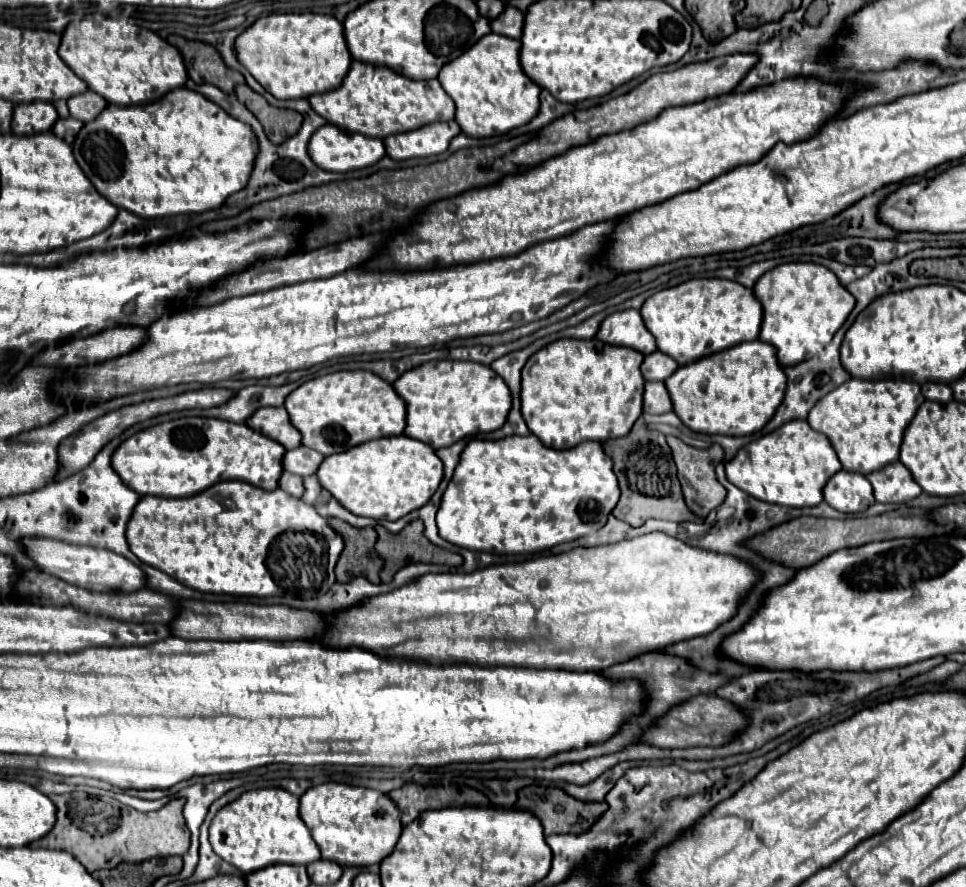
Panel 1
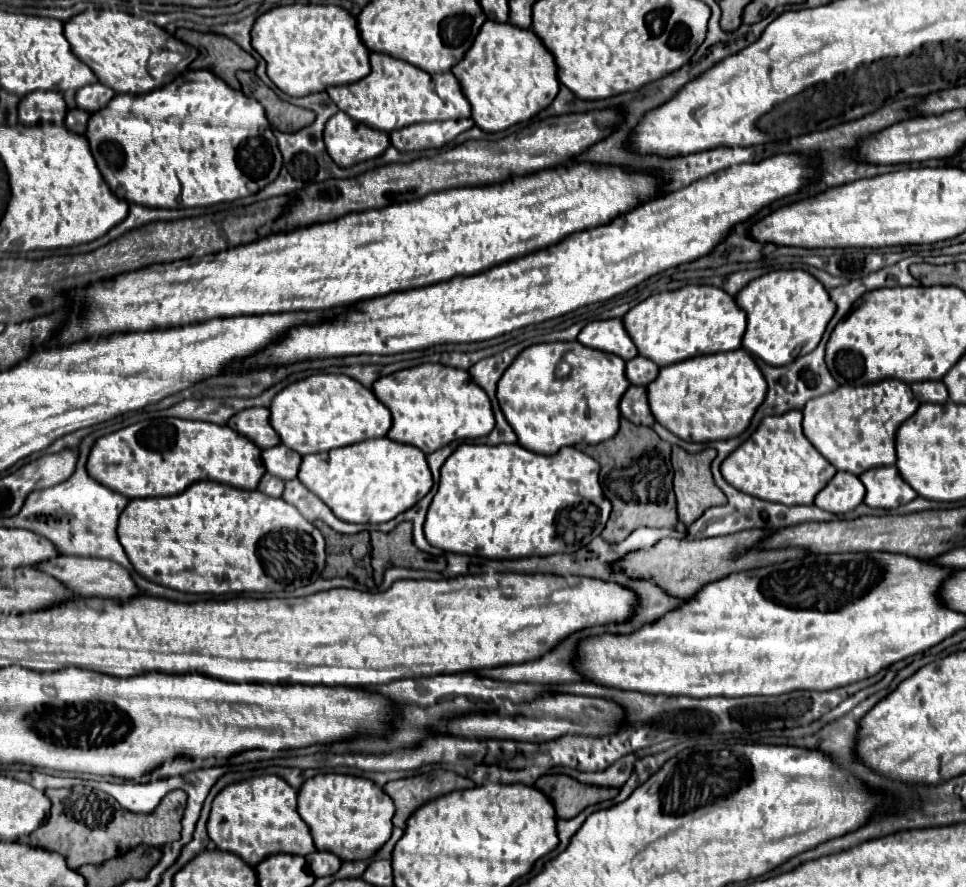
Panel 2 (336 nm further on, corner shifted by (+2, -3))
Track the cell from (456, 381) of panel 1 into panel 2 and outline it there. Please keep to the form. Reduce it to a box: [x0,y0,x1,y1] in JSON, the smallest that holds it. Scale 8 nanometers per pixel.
[372,364,494,454]

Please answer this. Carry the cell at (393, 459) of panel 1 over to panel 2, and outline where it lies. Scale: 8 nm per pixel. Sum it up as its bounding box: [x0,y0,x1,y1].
[298,438,432,524]

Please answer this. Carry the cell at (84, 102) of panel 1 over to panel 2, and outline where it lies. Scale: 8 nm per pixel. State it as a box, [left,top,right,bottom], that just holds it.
[76,82,114,114]

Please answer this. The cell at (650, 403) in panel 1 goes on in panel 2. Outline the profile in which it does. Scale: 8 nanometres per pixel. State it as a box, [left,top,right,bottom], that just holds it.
[620,386,654,426]

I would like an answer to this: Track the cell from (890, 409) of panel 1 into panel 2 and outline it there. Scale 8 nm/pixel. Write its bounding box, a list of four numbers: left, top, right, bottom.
[802,378,920,476]

